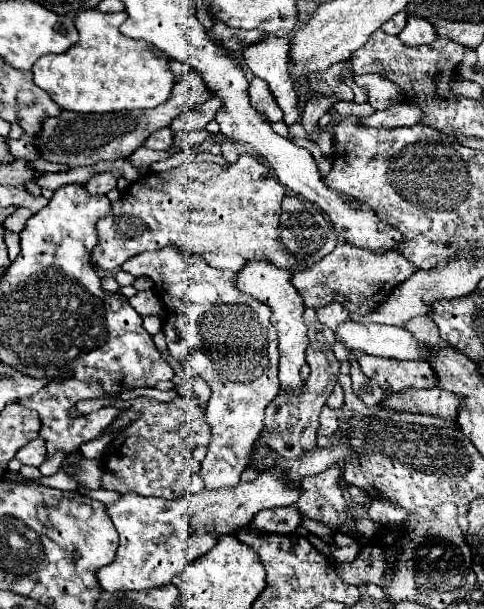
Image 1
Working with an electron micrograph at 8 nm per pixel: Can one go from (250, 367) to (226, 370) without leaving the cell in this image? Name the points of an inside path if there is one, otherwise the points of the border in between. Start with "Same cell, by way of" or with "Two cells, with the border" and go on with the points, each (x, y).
Same cell, by way of (243, 366)

